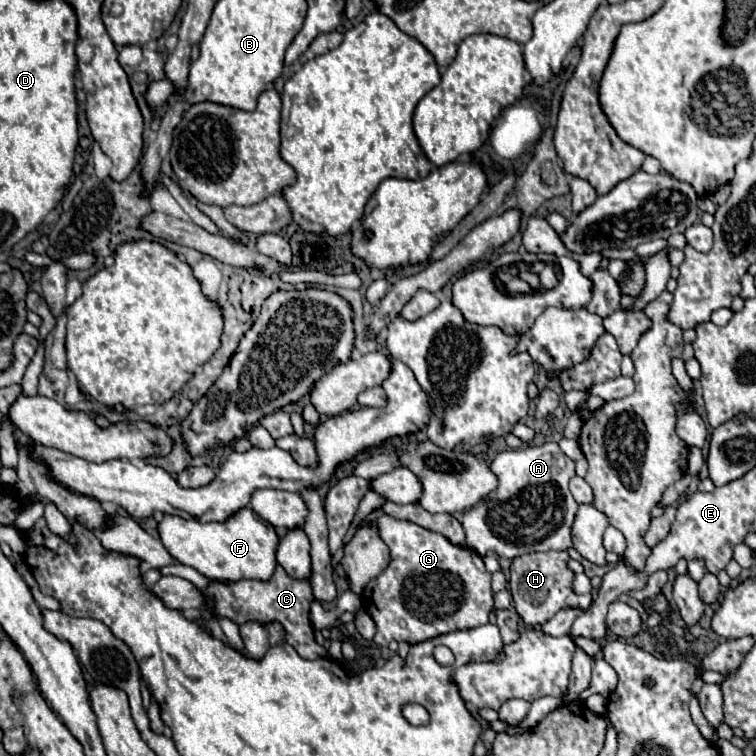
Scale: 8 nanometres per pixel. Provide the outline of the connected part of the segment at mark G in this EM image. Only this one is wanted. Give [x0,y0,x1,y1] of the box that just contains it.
[362,515,520,647]

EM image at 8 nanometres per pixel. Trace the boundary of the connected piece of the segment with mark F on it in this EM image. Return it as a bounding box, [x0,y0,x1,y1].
[158,507,280,581]

